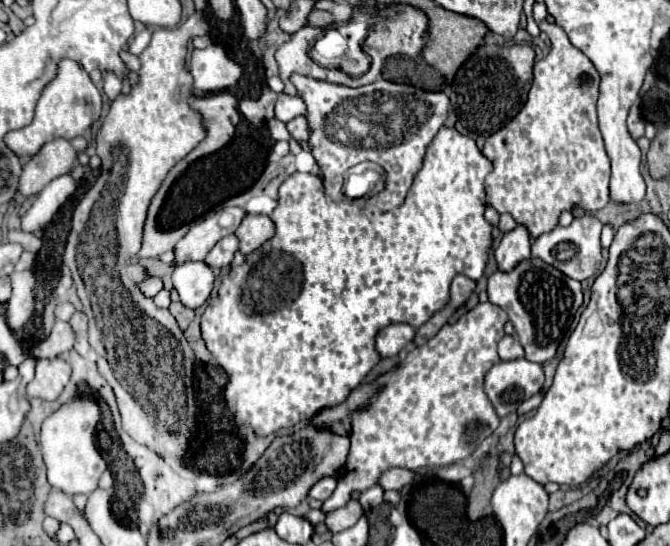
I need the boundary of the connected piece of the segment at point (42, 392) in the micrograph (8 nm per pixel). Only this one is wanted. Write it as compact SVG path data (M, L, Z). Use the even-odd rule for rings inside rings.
M52 358L52 360L38 360L36 364L36 376L28 384L28 396L30 398L40 398L40 400L56 400L64 386L68 384L72 374L72 368L66 360L62 358Z

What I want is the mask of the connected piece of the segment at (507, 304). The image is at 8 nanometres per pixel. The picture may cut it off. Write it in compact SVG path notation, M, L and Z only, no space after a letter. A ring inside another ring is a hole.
M524 260L512 272L494 272L488 280L490 302L500 306L514 324L516 336L530 362L542 364L552 360L562 338L566 336L574 314L582 306L580 282L564 276L542 260Z

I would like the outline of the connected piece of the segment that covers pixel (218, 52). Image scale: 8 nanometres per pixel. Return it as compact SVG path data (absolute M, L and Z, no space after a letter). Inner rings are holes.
M212 44L204 50L194 50L190 58L190 74L194 92L220 92L238 82L242 66L230 60L222 46Z

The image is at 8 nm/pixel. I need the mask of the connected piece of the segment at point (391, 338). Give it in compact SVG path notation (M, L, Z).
M390 324L376 336L376 352L382 358L396 356L414 338L414 328L408 324Z

